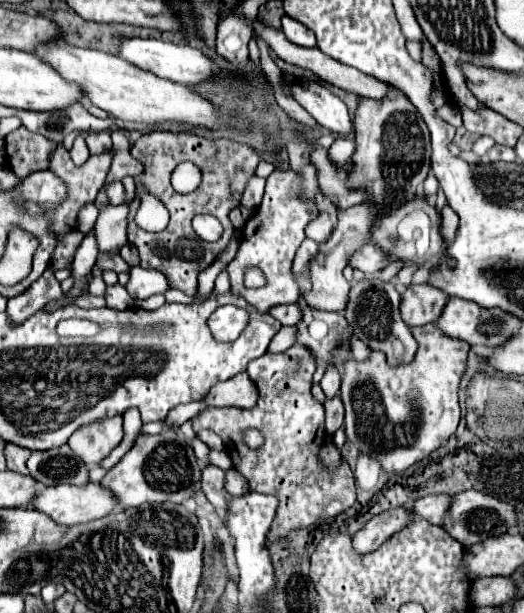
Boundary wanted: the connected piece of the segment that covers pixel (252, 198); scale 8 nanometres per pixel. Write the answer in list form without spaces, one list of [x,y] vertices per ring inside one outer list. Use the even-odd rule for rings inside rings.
[[[256,175],[250,177],[250,181],[246,183],[240,205],[246,207],[246,209],[256,209],[262,203],[262,197],[264,197],[264,185],[266,185],[266,179],[256,177]]]

